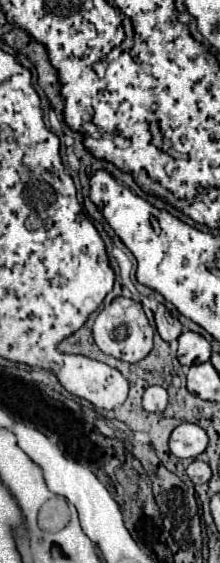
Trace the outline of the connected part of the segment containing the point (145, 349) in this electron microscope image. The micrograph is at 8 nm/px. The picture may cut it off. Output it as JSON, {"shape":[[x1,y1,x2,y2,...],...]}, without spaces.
{"shape":[[114,298,110,306,106,306,94,326,92,326,92,332,94,332,94,342,96,346,104,352,104,354,110,354,114,358,120,358,124,362,138,362,142,358,148,356,148,352,152,350,152,326,148,324,148,318,140,306,140,302,134,302,130,298]]}

